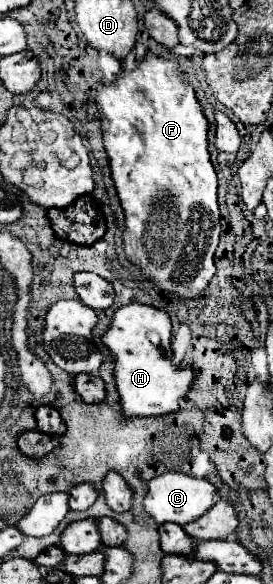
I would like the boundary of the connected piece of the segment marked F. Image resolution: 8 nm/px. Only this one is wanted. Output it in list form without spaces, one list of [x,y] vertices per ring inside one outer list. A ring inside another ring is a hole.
[[[145,57],[135,71],[125,71],[113,85],[99,85],[97,109],[103,129],[103,147],[109,157],[111,179],[125,213],[123,251],[161,291],[193,299],[203,293],[215,275],[215,249],[221,223],[217,207],[217,175],[207,151],[209,123],[193,87],[179,71],[177,61]]]

